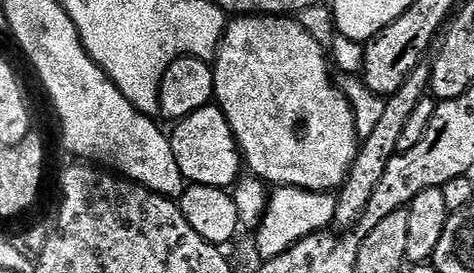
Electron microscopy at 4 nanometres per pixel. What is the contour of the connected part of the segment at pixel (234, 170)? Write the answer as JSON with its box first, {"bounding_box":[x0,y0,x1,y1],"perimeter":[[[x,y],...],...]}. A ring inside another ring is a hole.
{"bounding_box":[170,106,242,190],"perimeter":[[[209,106],[198,110],[179,121],[173,128],[176,129],[173,132],[171,130],[170,139],[174,158],[177,159],[185,181],[228,190],[241,179],[239,178],[240,168],[242,172],[240,147],[236,145],[236,139],[230,130],[230,122],[226,122],[221,108]]]}

